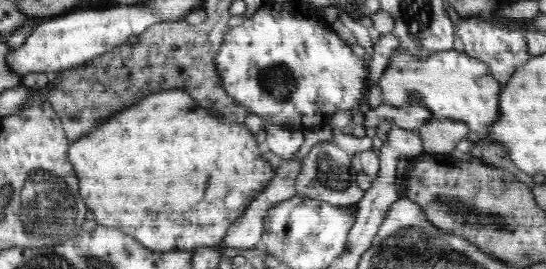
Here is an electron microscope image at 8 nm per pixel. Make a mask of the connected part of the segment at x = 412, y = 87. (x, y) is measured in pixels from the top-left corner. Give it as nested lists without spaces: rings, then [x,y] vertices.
[[[397,49],[391,54],[378,85],[383,95],[382,102],[399,108],[405,102],[405,96],[414,96],[430,110],[433,119],[458,120],[482,136],[499,116],[498,94],[502,85],[491,74],[487,64],[455,49],[434,52],[424,59]]]

